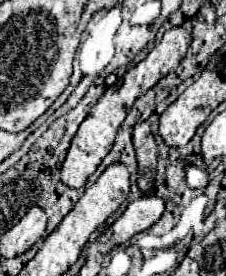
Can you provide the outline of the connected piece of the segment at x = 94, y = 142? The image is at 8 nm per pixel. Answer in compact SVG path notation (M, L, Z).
M184 27L168 29L162 35L162 41L156 43L156 47L148 53L147 57L124 73L124 77L120 78L122 79L121 81L118 79L116 83L121 83L118 87L116 87L115 83L106 89L96 105L90 109L88 117L82 121L78 133L72 139L72 145L70 145L68 155L66 155L66 161L62 163L62 181L64 181L64 184L72 187L72 189L84 187L84 183L96 171L100 161L110 153L114 137L116 137L116 131L122 125L122 121L126 119L129 109L133 106L134 101L136 101L136 97L140 97L144 91L154 87L168 73L176 71L178 63L186 55L188 45L190 45L190 33Z

